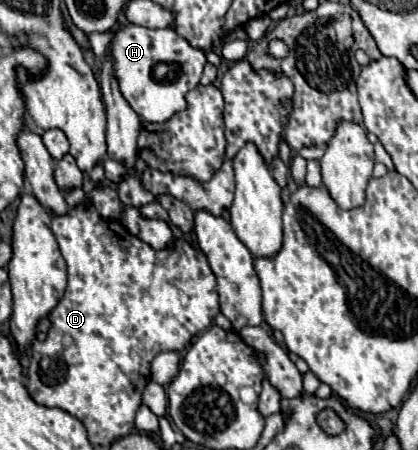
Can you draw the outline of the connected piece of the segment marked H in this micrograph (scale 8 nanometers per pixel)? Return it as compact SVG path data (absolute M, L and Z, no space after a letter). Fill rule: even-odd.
M126 24L114 32L114 38L108 44L108 52L112 54L114 74L120 86L122 96L128 100L132 110L140 114L146 122L166 122L174 112L186 108L186 92L196 88L202 76L202 68L206 64L206 56L202 50L192 48L184 38L180 38L172 28L150 30L136 24ZM156 64L168 64L174 72L174 78L160 80L154 76Z

